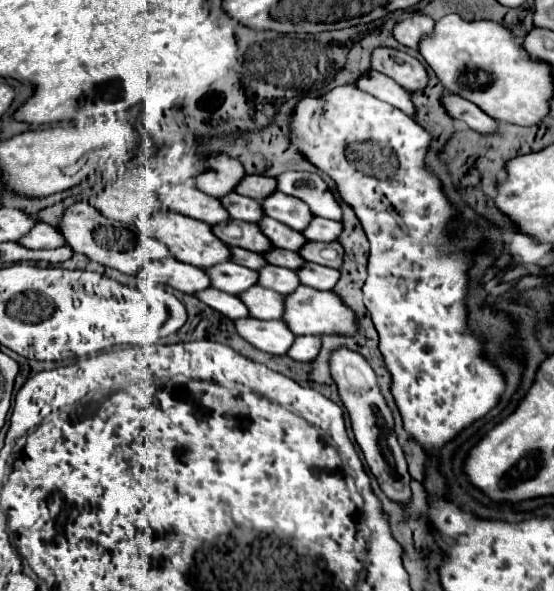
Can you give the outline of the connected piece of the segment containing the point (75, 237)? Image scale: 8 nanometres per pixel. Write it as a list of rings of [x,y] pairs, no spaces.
[[[75,202],[69,208],[65,208],[59,220],[59,230],[65,236],[65,244],[69,244],[69,248],[77,254],[85,254],[89,260],[125,274],[137,274],[149,260],[171,256],[169,250],[149,234],[141,234],[121,222],[103,218],[87,202]]]

